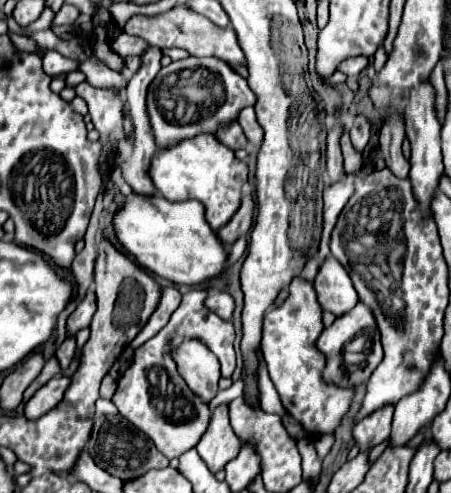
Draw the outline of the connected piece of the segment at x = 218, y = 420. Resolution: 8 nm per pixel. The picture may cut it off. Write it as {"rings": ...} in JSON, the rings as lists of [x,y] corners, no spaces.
{"rings":[[[219,405],[213,415],[207,431],[203,433],[201,441],[197,443],[197,453],[205,461],[211,473],[221,471],[231,459],[235,459],[241,451],[241,441],[233,433],[229,423],[229,405]]]}

